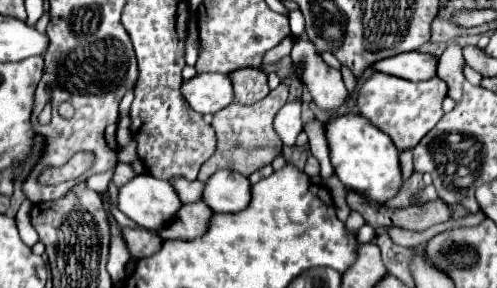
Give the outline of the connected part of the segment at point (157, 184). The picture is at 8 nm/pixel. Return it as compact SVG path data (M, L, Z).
M142 173L118 187L118 209L144 229L162 229L182 207L168 181Z

